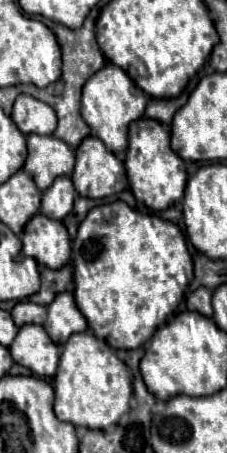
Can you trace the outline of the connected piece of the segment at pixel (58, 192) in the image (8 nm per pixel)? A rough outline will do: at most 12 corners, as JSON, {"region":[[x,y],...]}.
{"region":[[59,177],[43,191],[41,213],[61,221],[71,213],[77,191]]}

